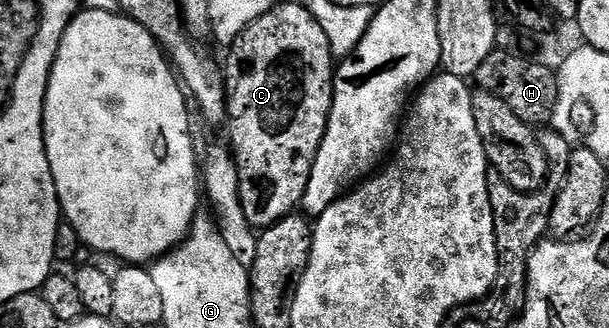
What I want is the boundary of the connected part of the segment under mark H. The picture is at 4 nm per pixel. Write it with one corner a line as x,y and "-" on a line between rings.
494,49
489,54
487,61
479,65
475,76
476,86
482,91
499,97
519,117
522,123
538,125
548,124
555,113
555,105
559,97
556,70
545,63
532,63
521,55
512,55
509,51

